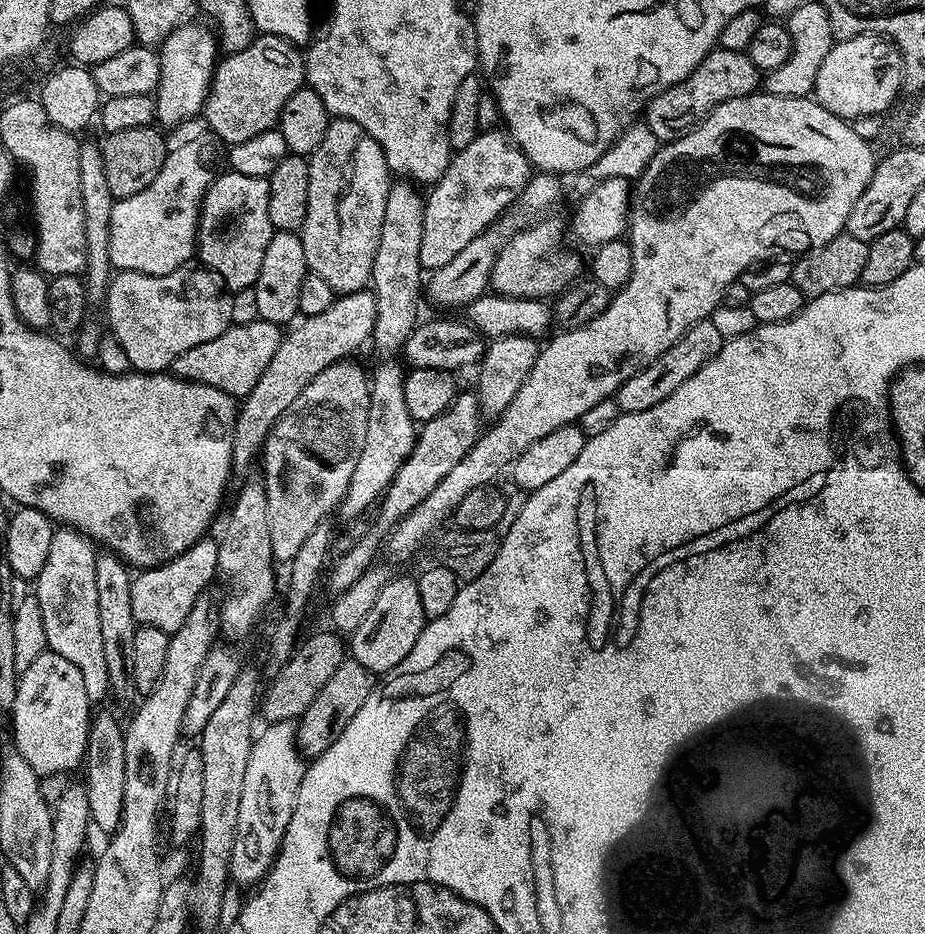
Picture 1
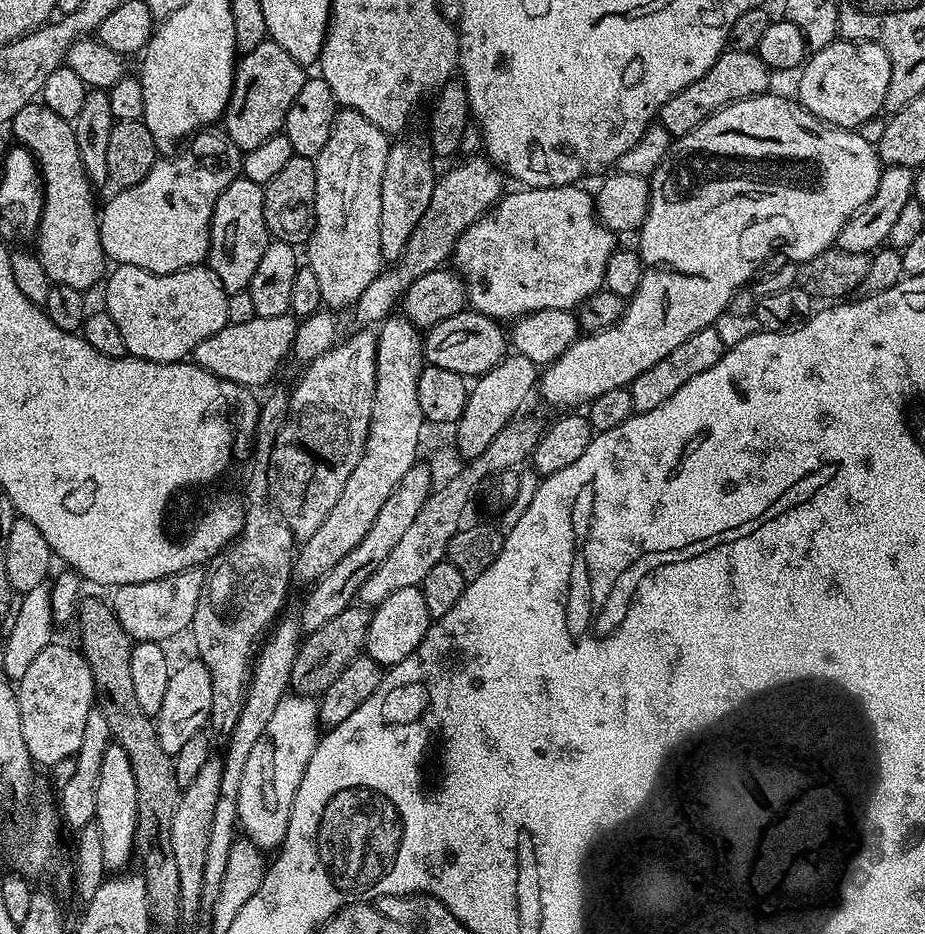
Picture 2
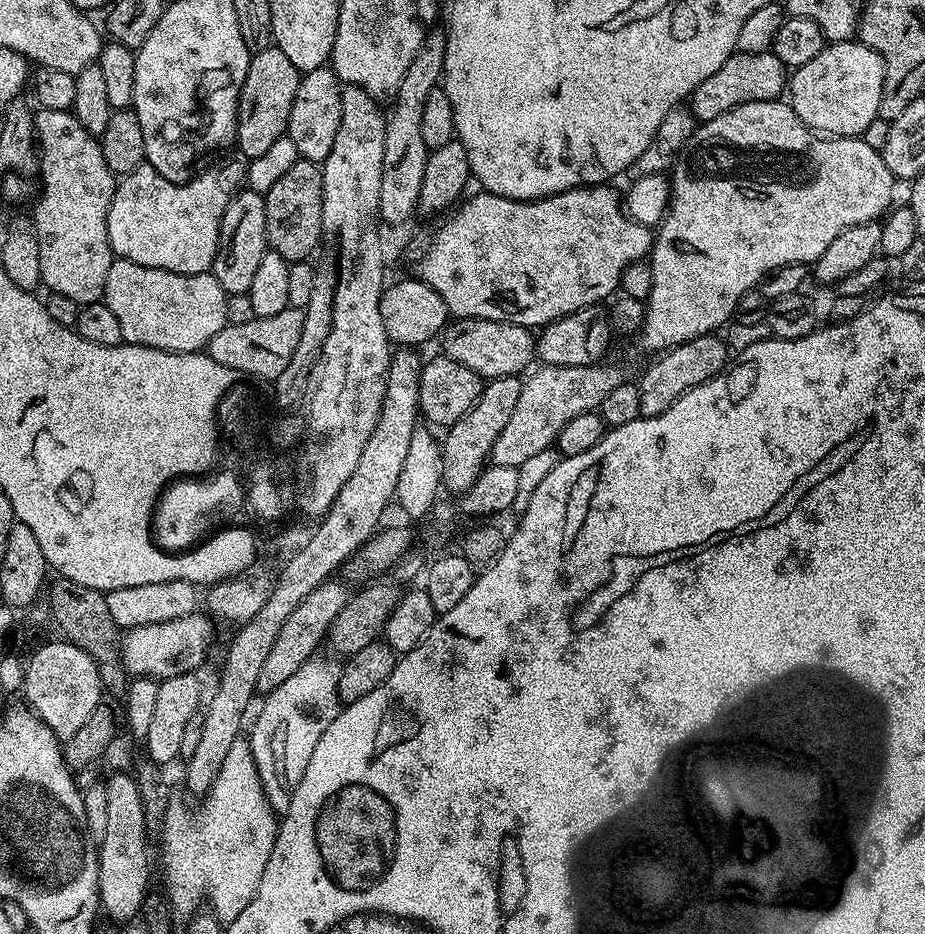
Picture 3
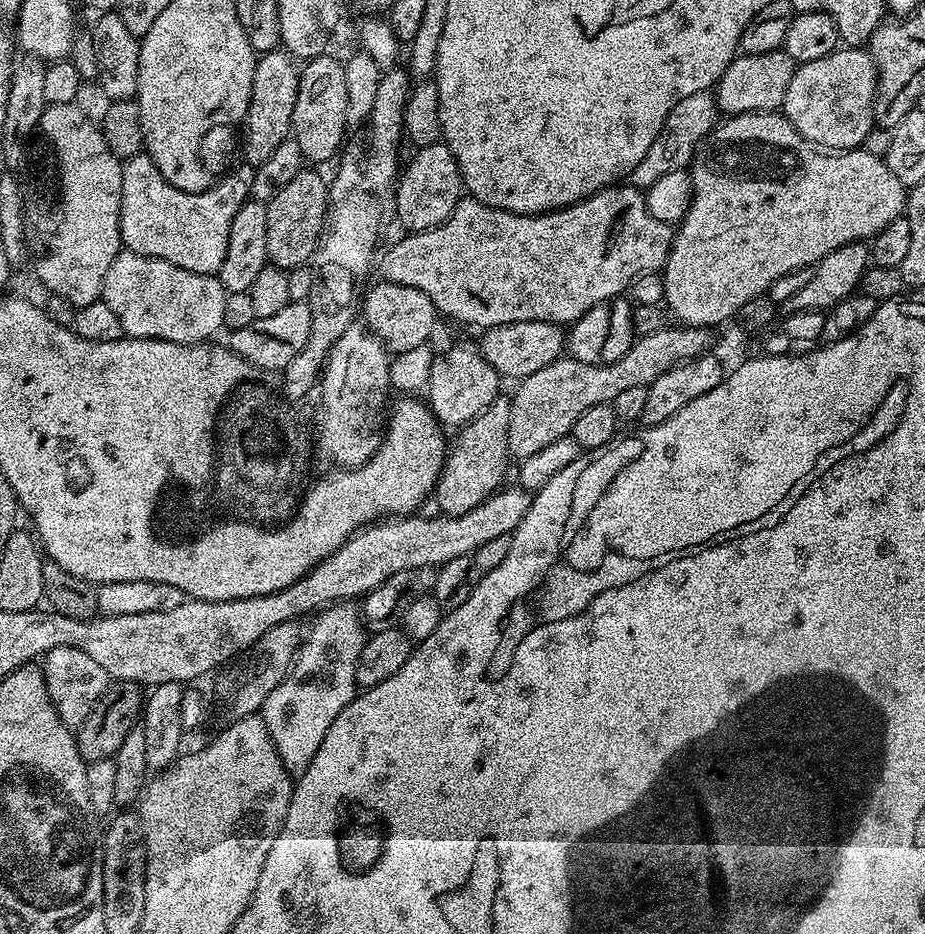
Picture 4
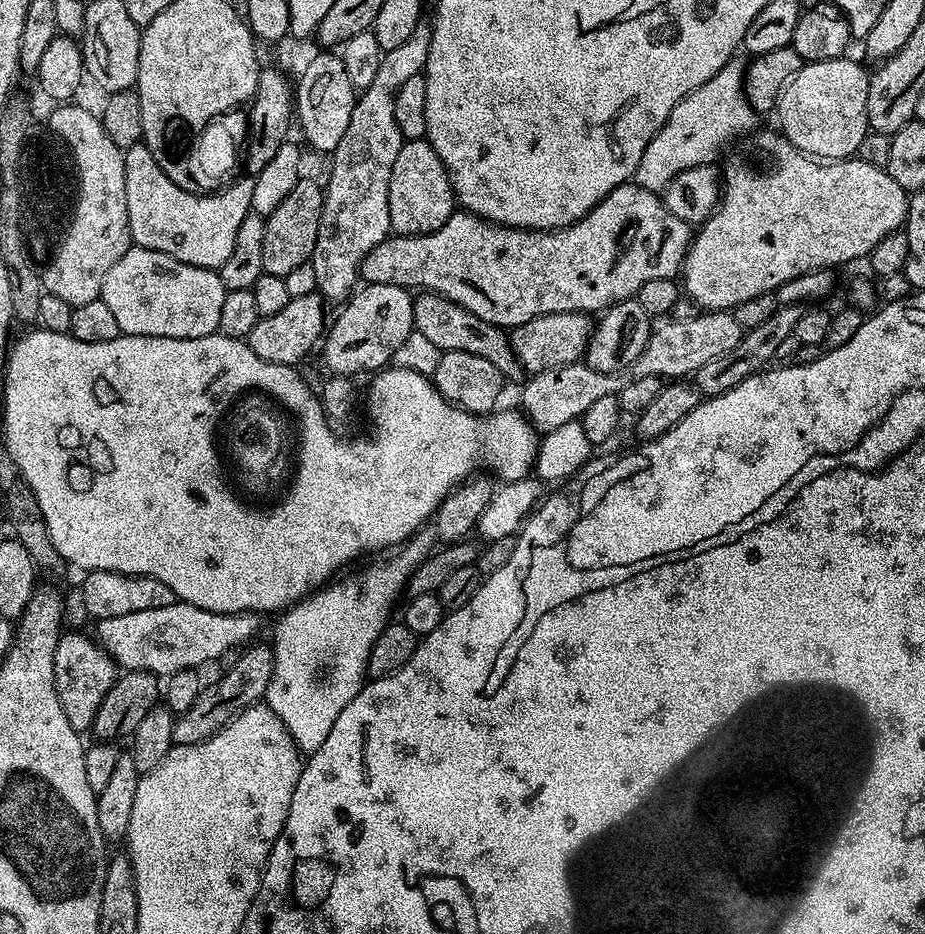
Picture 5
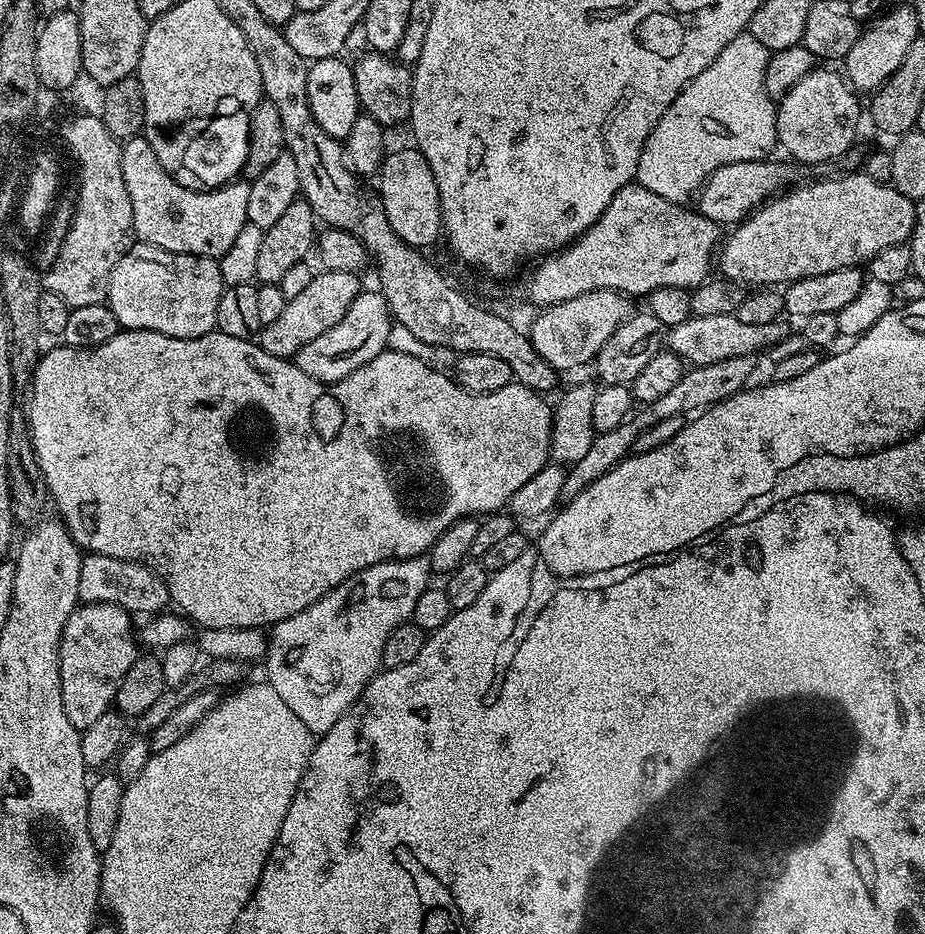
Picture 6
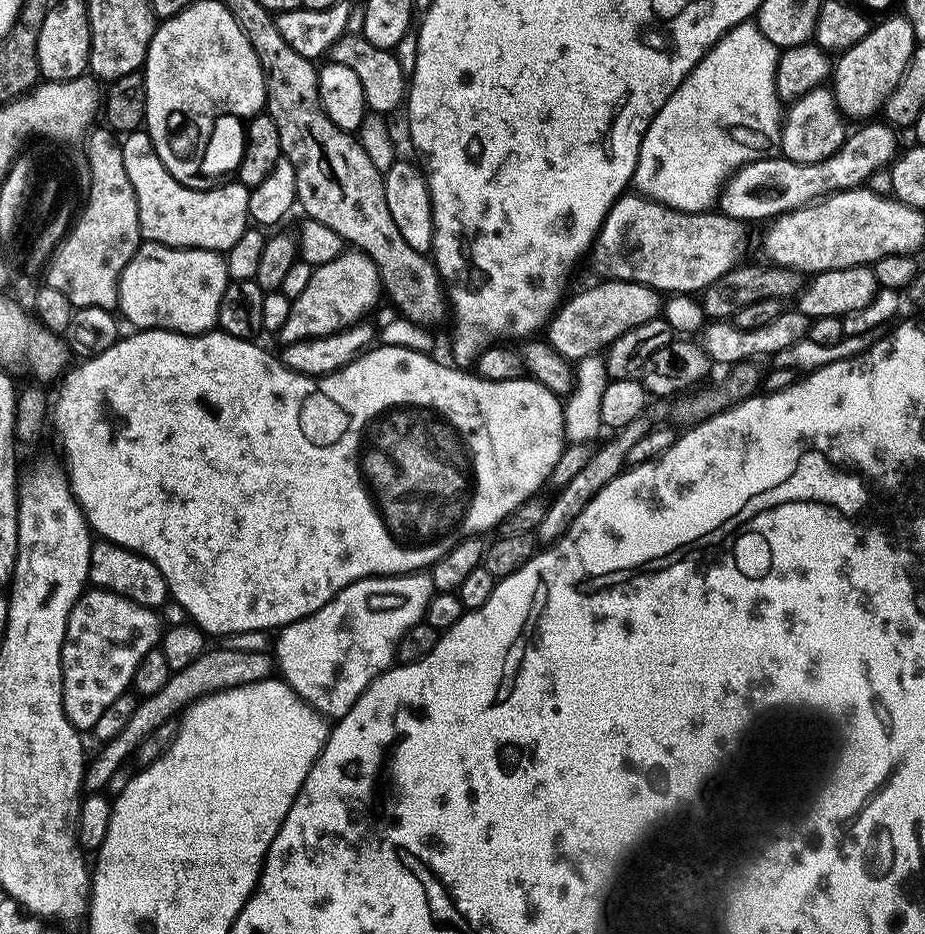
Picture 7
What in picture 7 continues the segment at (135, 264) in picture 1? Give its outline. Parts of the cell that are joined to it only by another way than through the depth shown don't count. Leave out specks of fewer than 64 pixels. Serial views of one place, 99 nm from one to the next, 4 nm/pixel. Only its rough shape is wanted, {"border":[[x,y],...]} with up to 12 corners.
{"border":[[144,130],[120,140],[140,235],[227,254],[250,226],[245,184],[191,188]]}

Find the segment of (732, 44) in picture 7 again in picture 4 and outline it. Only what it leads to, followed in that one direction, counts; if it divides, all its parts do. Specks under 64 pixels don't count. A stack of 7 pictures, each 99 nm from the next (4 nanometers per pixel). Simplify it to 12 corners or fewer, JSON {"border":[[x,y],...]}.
{"border":[[711,91],[670,110],[631,187],[647,190],[687,169],[716,127]]}

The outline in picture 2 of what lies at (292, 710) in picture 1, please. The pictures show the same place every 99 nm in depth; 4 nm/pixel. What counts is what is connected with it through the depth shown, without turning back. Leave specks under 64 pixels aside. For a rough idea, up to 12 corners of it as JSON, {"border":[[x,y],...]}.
{"border":[[353,606],[307,633],[291,691],[313,698],[364,652],[371,617]]}

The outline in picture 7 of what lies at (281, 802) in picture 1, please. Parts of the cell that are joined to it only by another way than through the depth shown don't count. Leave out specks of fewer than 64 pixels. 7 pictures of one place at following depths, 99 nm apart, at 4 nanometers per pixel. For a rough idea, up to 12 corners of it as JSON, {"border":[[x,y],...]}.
{"border":[[367,576],[279,629],[279,675],[344,716],[434,594]]}

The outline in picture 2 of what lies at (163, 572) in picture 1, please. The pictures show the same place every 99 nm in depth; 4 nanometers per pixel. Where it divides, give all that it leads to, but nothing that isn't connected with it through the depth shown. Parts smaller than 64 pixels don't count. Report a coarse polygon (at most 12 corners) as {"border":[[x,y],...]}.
{"border":[[204,572],[115,585],[110,605],[133,641],[192,627]]}

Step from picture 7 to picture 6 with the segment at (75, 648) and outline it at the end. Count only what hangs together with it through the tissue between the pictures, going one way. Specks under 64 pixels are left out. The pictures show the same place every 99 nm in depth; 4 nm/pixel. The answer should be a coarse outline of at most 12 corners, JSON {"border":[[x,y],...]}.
{"border":[[81,603],[62,630],[62,707],[88,728],[138,655],[133,617]]}

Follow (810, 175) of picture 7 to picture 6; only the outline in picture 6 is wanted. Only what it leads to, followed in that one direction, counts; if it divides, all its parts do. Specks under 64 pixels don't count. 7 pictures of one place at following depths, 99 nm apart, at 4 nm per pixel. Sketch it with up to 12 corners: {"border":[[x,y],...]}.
{"border":[[765,158],[714,168],[699,212],[747,220],[793,183],[793,165]]}

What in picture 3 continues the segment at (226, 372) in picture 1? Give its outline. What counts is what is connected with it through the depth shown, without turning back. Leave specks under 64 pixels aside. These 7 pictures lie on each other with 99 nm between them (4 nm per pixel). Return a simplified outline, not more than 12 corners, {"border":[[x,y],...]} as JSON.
{"border":[[301,309],[227,323],[214,362],[261,382],[286,370],[302,338]]}

